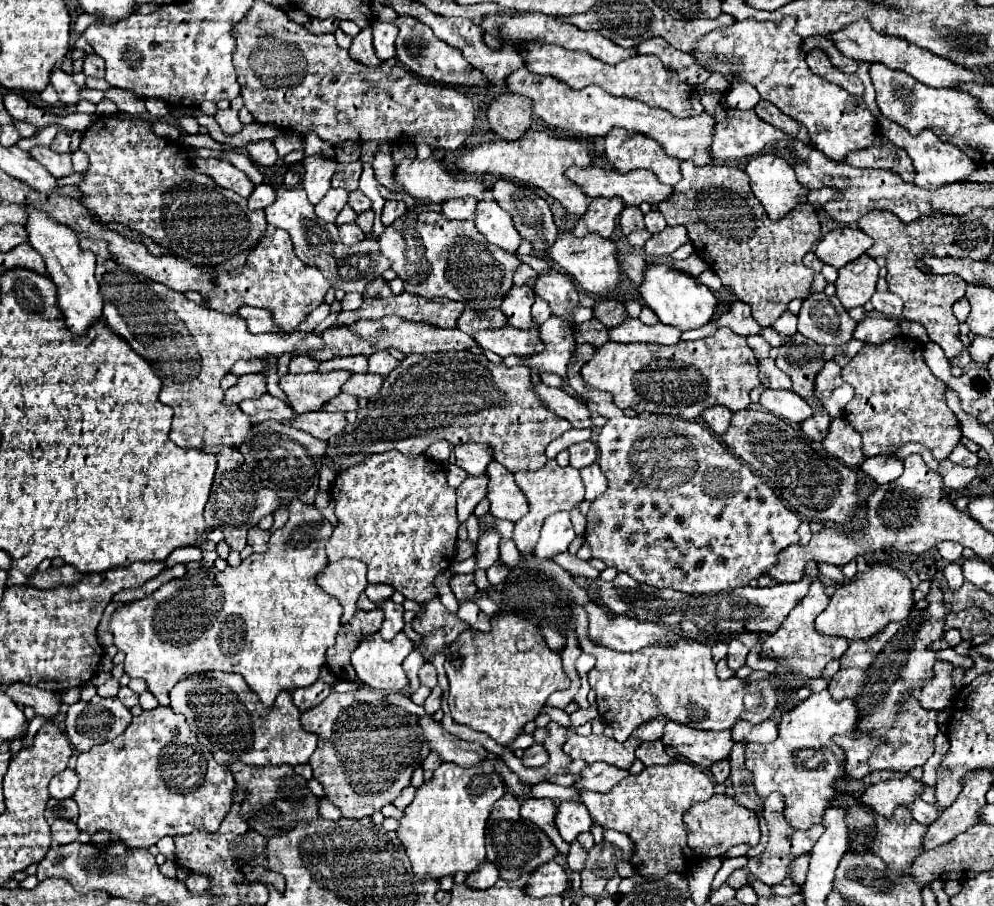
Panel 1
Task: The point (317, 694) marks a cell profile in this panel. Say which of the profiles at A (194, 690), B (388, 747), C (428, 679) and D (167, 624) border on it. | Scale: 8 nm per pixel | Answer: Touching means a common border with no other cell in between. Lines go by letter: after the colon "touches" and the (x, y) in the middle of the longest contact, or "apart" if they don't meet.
A: touches (294, 703)
B: touches (317, 705)
C: apart
D: touches (305, 686)

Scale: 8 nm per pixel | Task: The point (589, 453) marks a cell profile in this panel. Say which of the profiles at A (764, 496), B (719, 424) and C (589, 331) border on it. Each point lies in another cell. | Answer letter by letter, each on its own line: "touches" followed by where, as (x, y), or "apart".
A: touches (597, 451)
B: apart
C: apart

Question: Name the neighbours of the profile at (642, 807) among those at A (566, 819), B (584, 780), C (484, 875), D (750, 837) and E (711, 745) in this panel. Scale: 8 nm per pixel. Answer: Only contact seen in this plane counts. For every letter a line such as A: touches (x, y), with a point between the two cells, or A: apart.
A: touches (588, 811)
B: touches (607, 790)
C: apart
D: touches (686, 826)
E: touches (698, 766)

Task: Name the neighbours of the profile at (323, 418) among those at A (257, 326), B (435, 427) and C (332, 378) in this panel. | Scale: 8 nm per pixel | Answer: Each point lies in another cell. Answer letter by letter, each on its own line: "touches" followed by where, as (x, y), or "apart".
A: apart
B: touches (339, 432)
C: touches (309, 412)

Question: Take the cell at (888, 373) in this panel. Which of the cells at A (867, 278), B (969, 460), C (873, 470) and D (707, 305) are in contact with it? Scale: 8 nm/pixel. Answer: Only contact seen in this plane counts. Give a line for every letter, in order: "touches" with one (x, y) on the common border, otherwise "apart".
A: apart
B: touches (952, 449)
C: touches (880, 454)
D: apart

